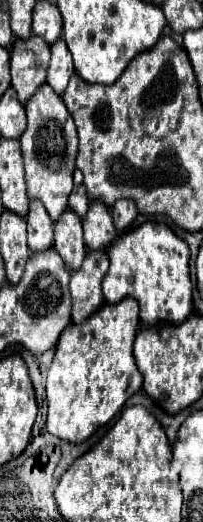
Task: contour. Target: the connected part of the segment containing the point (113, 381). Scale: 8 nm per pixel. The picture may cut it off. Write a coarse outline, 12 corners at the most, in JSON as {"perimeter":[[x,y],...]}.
{"perimeter":[[135,298],[61,334],[47,430],[83,442],[135,394]]}

